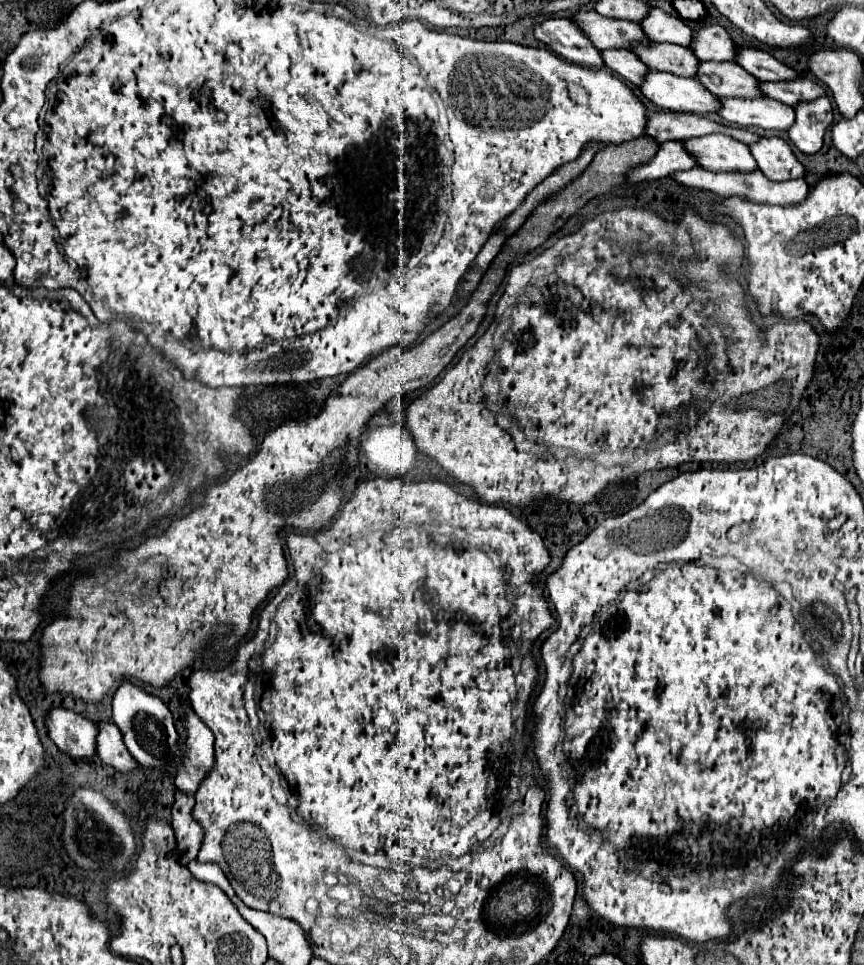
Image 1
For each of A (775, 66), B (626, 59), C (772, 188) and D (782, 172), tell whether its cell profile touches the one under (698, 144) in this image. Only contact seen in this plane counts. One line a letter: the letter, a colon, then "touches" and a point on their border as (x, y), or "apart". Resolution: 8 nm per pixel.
A: apart
B: apart
C: touches (726, 171)
D: touches (753, 156)

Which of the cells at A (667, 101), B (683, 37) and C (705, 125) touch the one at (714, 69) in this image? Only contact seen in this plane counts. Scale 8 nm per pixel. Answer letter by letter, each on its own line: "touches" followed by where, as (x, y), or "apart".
A: touches (707, 88)
B: apart
C: apart

